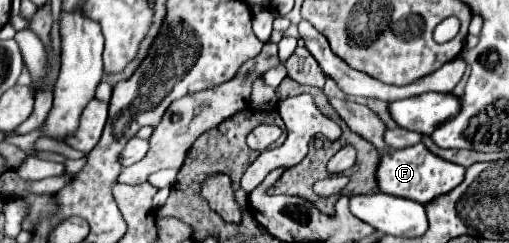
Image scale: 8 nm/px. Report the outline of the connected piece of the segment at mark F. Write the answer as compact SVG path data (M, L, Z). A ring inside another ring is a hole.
M415 144L409 148L389 150L381 154L381 162L377 166L377 186L379 186L379 192L383 194L409 198L419 204L427 204L433 198L453 190L463 180L463 174L465 174L463 166L457 166L439 156L433 156L423 144Z

